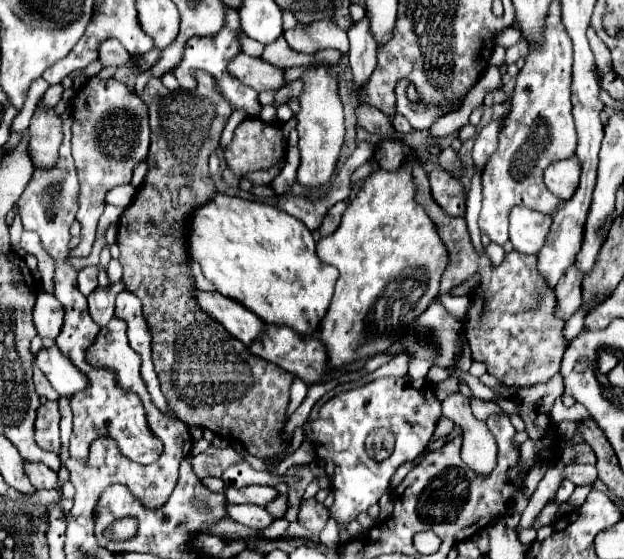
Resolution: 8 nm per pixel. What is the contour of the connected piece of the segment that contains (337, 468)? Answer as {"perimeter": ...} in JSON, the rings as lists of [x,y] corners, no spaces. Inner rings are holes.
{"perimeter":[[[410,375],[382,377],[368,385],[340,391],[320,407],[320,417],[308,431],[308,439],[316,443],[314,449],[318,459],[326,461],[326,473],[332,481],[334,495],[334,503],[328,511],[338,525],[340,543],[350,539],[346,531],[348,523],[352,523],[362,511],[368,511],[368,507],[378,503],[378,499],[386,493],[396,469],[406,461],[414,461],[418,453],[424,451],[438,419],[440,401],[434,395],[432,383],[412,381]],[[380,427],[390,429],[396,439],[394,451],[386,461],[370,459],[364,447],[368,433]]]}

